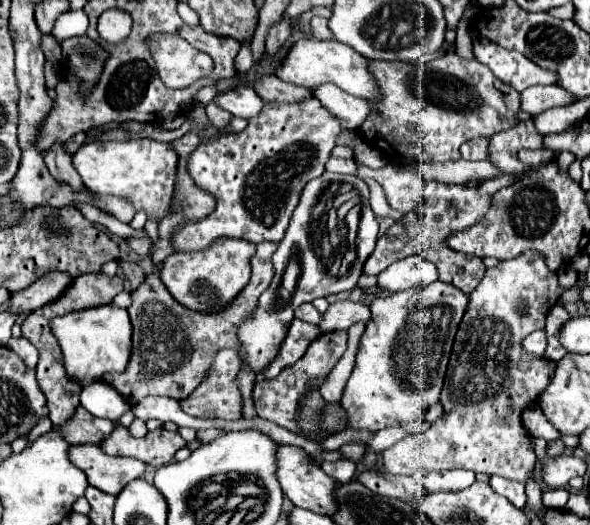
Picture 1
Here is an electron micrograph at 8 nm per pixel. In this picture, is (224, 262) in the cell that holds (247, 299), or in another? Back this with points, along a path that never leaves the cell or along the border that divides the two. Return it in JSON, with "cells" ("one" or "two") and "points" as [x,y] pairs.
{"cells":"two","points":[[189,309],[197,313],[217,314],[230,307],[231,303],[237,298],[237,295],[245,289],[251,280],[251,257],[257,252],[257,244]]}

